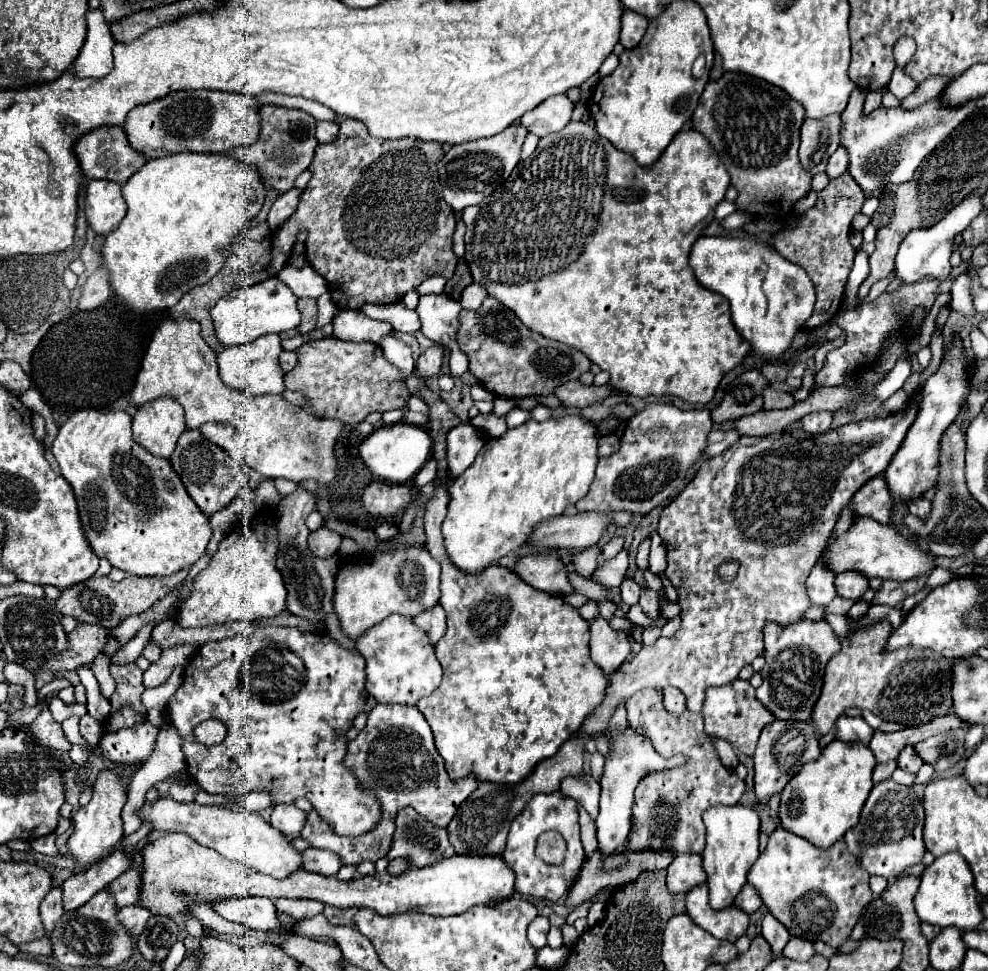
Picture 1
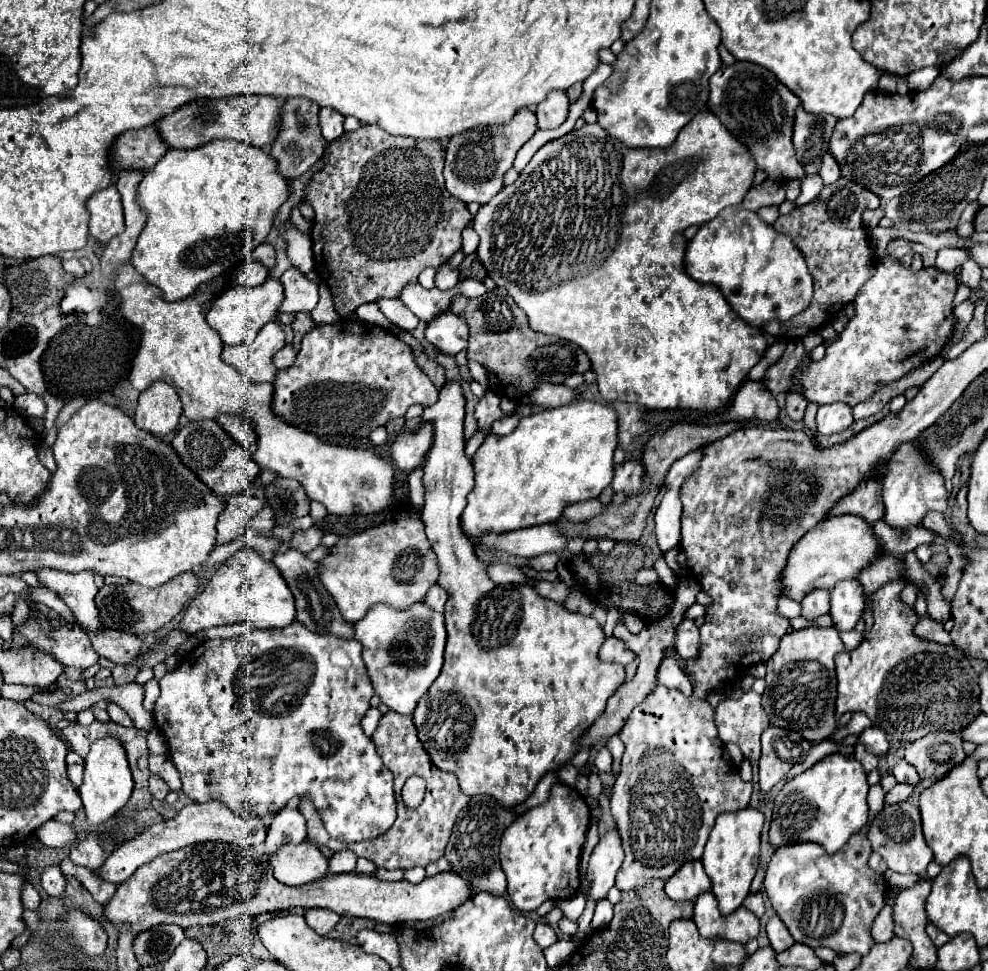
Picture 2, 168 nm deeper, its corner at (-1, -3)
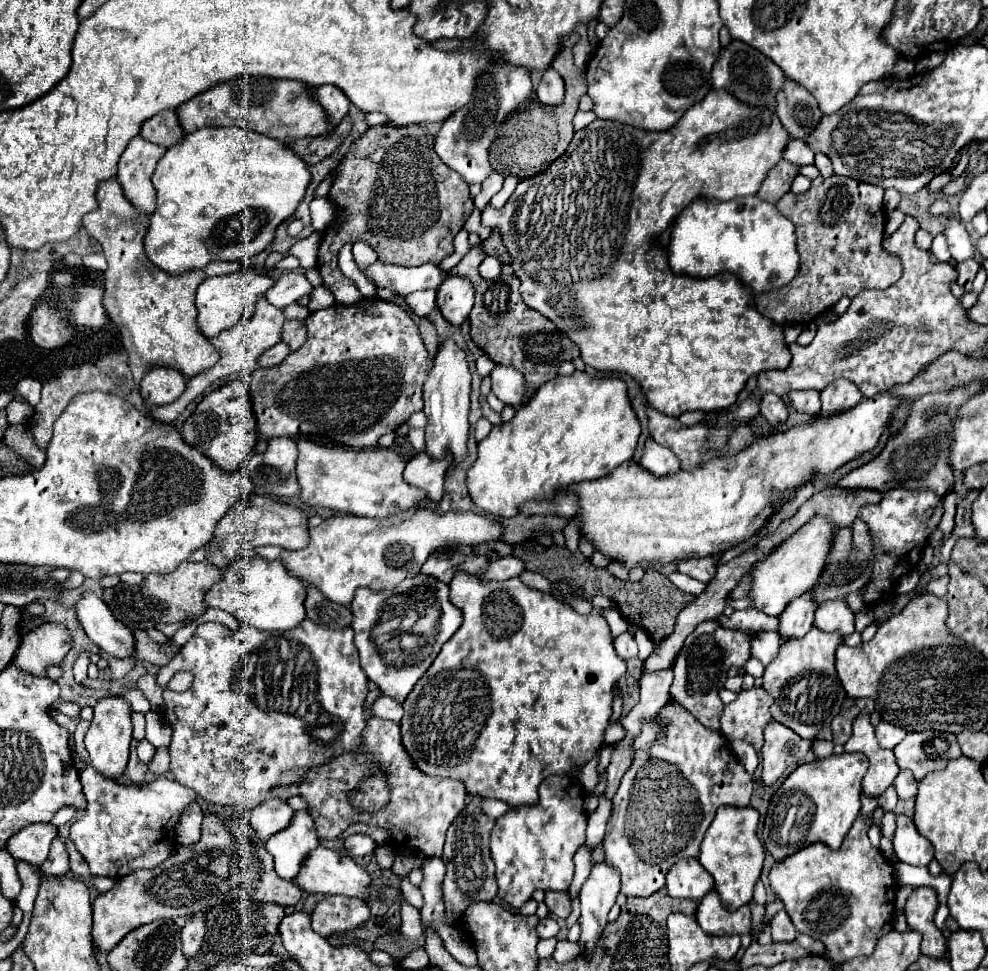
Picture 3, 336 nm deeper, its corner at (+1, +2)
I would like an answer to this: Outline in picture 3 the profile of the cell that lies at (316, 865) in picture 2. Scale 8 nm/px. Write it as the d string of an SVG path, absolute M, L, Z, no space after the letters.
M324 846L314 848L302 862L298 876L294 878L294 884L298 884L306 892L324 892L324 894L344 894L344 896L356 896L356 898L366 898L366 888L370 884L368 872L358 866L352 858L342 856L334 850L328 850Z

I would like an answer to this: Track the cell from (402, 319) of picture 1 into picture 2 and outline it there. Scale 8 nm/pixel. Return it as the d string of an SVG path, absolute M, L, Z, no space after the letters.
M380 299L380 311L392 321L392 325L406 331L414 331L420 319L400 299Z

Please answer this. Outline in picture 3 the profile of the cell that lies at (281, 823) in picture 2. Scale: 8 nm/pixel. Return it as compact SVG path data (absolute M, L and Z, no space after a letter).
M306 810L294 812L290 824L266 840L266 850L274 856L274 870L284 880L294 880L304 856L318 846L314 822Z

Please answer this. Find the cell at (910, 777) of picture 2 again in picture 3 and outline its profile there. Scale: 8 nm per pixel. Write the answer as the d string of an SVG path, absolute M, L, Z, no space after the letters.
M900 770L894 778L894 788L898 792L898 798L912 798L918 792L918 782L914 780L910 770Z

